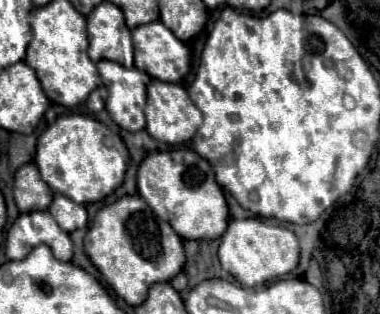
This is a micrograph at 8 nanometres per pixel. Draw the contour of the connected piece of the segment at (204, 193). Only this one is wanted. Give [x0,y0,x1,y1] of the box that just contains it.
[137,147,229,239]

